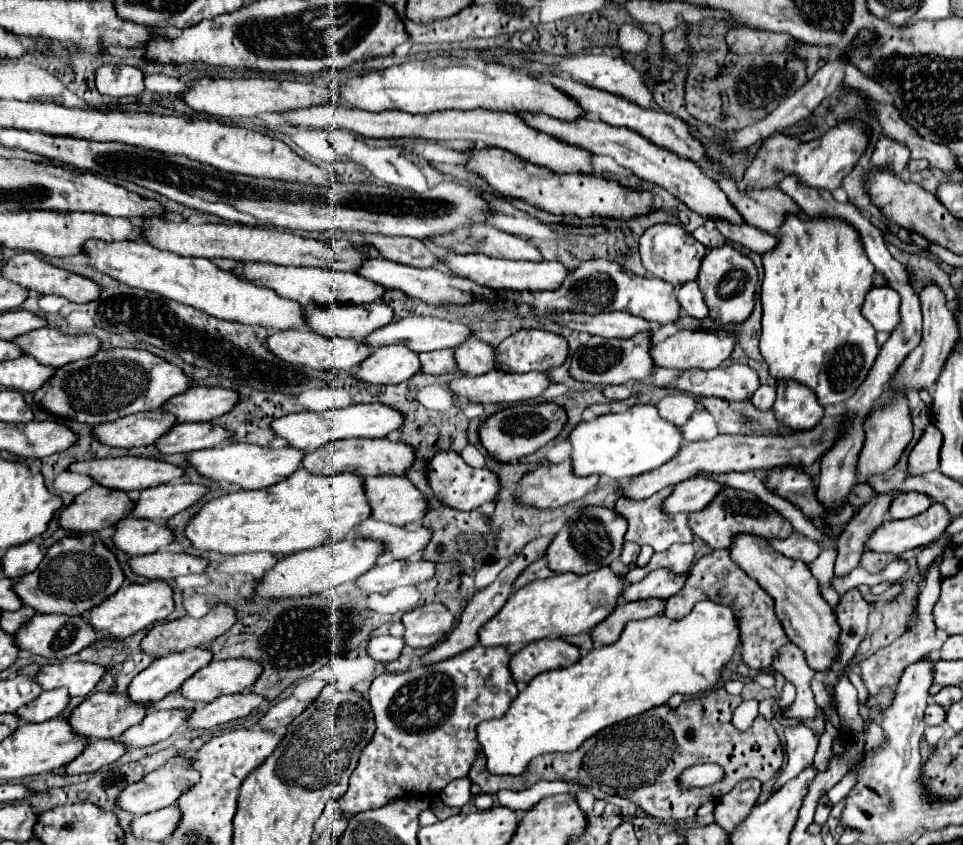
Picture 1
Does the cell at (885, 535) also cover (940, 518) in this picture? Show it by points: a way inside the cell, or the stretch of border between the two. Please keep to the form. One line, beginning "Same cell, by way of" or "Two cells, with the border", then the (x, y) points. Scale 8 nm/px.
Same cell, by way of (935, 530)

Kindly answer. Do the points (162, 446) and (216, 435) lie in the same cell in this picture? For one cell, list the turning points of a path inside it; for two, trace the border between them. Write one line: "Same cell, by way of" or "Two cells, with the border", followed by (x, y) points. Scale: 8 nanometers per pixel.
Same cell, by way of (177, 448), (211, 437)

